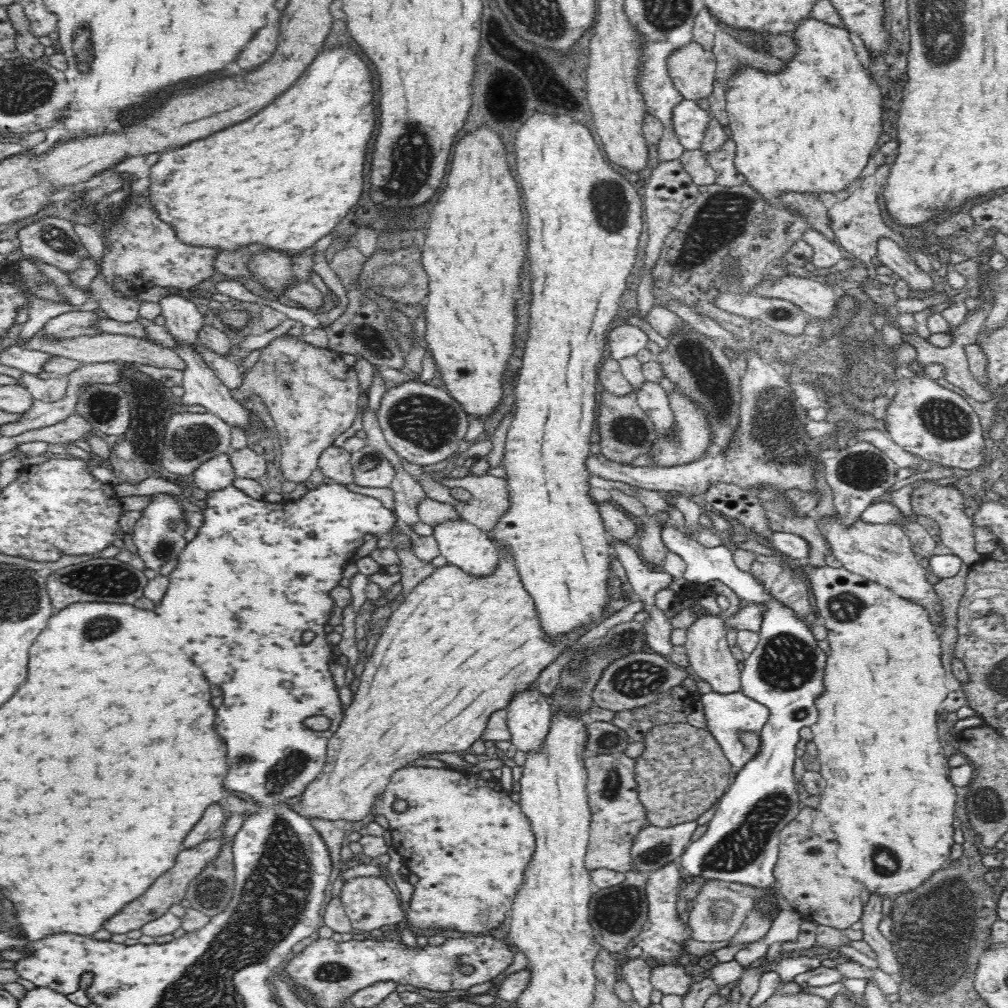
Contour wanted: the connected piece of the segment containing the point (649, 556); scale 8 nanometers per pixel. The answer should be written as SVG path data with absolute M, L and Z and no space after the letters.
M653 512L651 515L639 543L640 556L644 558L644 562L663 564L669 550L660 537L660 526L666 522L671 523L666 512Z

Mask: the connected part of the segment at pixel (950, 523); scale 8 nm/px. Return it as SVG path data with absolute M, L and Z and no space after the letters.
M934 483L924 484L912 494L910 502L912 504L913 513L919 514L920 516L926 515L928 518L936 520L941 528L940 536L942 542L944 542L948 548L951 548L953 553L959 556L964 563L971 566L984 558L979 552L976 552L975 526L972 524L972 518L969 518L964 513L964 505L962 504L964 498L962 494L954 488L954 485L949 488L938 488Z

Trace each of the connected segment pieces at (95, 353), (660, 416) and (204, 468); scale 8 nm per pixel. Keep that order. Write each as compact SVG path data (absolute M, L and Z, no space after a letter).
M40 330L30 342L26 343L26 349L41 351L52 356L70 358L83 364L121 361L138 362L138 364L170 367L180 370L184 370L185 368L185 361L174 350L156 346L156 344L147 340L141 340L140 338L123 334L100 333L99 335L80 336L80 338L72 338L72 340L56 340L56 342L53 342L53 338L45 338Z
M645 381L636 391L639 406L648 414L657 430L672 430L673 415L668 401L668 393L659 383Z
M227 453L215 456L203 462L193 472L194 483L206 492L214 492L232 485L235 472Z

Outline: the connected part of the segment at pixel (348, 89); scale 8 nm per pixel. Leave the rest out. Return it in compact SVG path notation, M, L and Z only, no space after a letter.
M348 46L322 50L314 58L312 66L308 66L308 70L304 70L304 74L296 80L296 84L290 90L280 94L280 98L276 98L270 106L266 106L264 110L260 110L252 118L248 118L236 126L230 126L226 130L220 130L204 140L198 140L198 142L192 142L184 148L178 148L174 152L162 154L160 160L150 167L151 204L154 204L154 208L158 210L160 218L164 222L174 226L178 238L186 244L192 244L192 246L212 246L218 250L236 250L242 244L258 242L258 245L283 250L288 254L304 252L306 247L314 246L322 236L332 232L332 229L350 212L350 208L358 204L360 194L364 190L364 162L366 162L366 154L368 154L368 144L376 132L376 108L374 108L374 94L376 92L374 92L372 78L374 76L370 72L368 64L356 54L356 50L352 50Z

